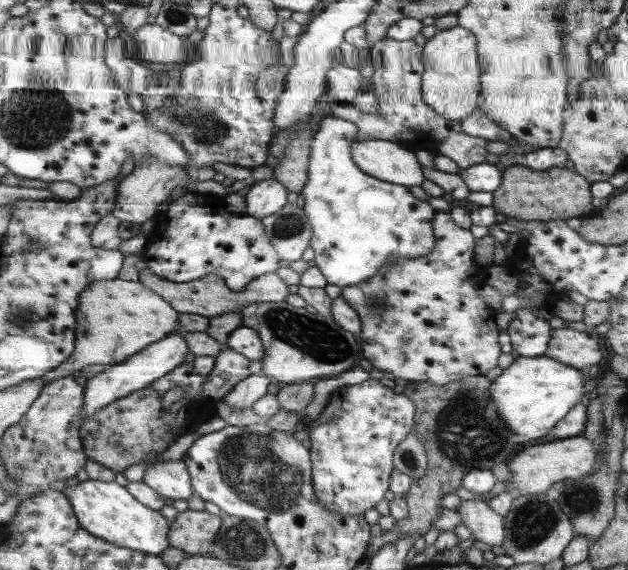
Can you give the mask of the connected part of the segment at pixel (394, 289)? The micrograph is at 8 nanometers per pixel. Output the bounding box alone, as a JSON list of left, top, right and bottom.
[341,211,501,385]

